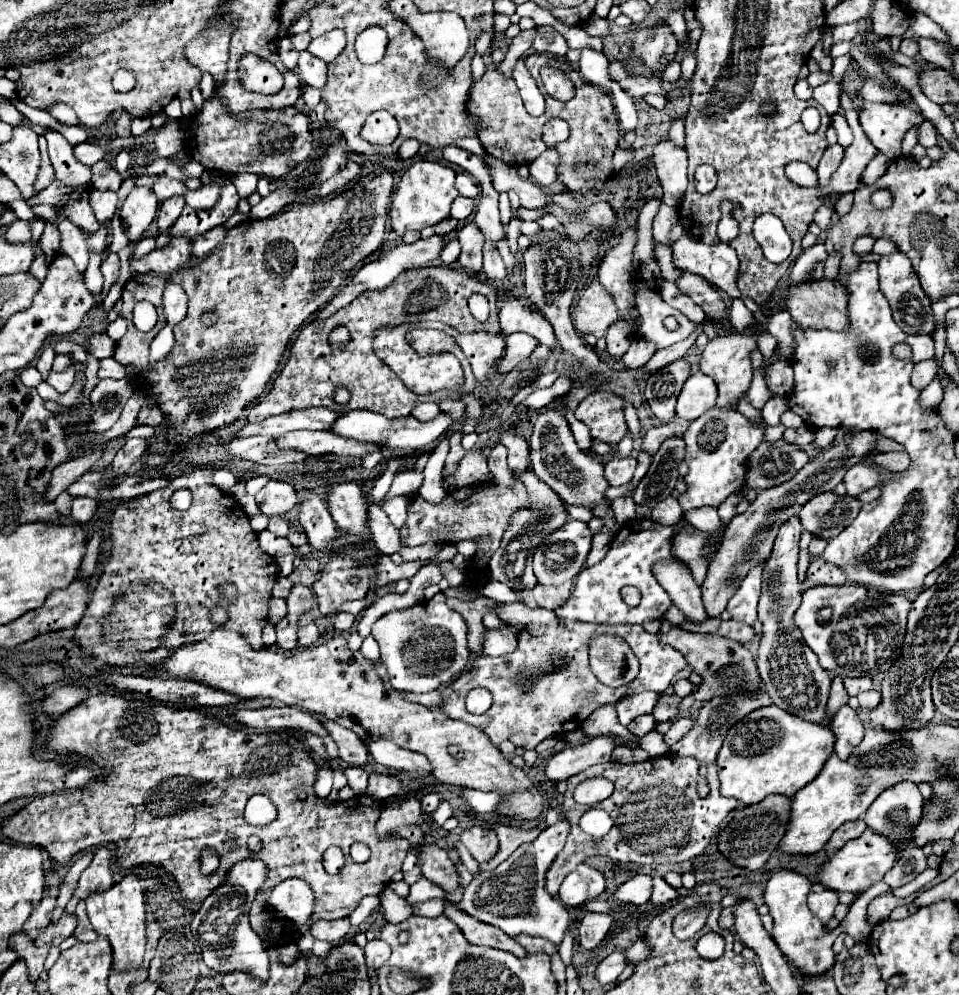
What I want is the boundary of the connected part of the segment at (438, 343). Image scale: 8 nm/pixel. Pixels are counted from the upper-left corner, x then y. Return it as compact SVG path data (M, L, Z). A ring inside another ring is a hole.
M416 328L410 334L406 334L406 340L410 342L410 346L418 352L418 354L430 354L430 352L452 352L458 357L462 370L464 370L464 378L472 376L470 364L466 356L460 350L460 346L444 332L440 330L424 330L424 328Z

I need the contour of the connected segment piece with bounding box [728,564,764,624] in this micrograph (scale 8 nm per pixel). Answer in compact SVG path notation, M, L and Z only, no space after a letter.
M764 564L750 570L750 574L744 578L738 592L728 602L728 612L738 622L752 624L756 620L756 606L758 606L760 584L762 584L762 566Z

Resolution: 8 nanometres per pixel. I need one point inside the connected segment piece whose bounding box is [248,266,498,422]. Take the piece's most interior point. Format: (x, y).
(315, 369)

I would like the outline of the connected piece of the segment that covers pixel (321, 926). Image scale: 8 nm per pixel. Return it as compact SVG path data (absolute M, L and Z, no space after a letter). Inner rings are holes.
M340 918L340 920L318 920L312 924L312 936L318 940L326 940L326 942L336 942L344 936L348 936L352 932L352 924L348 918Z

